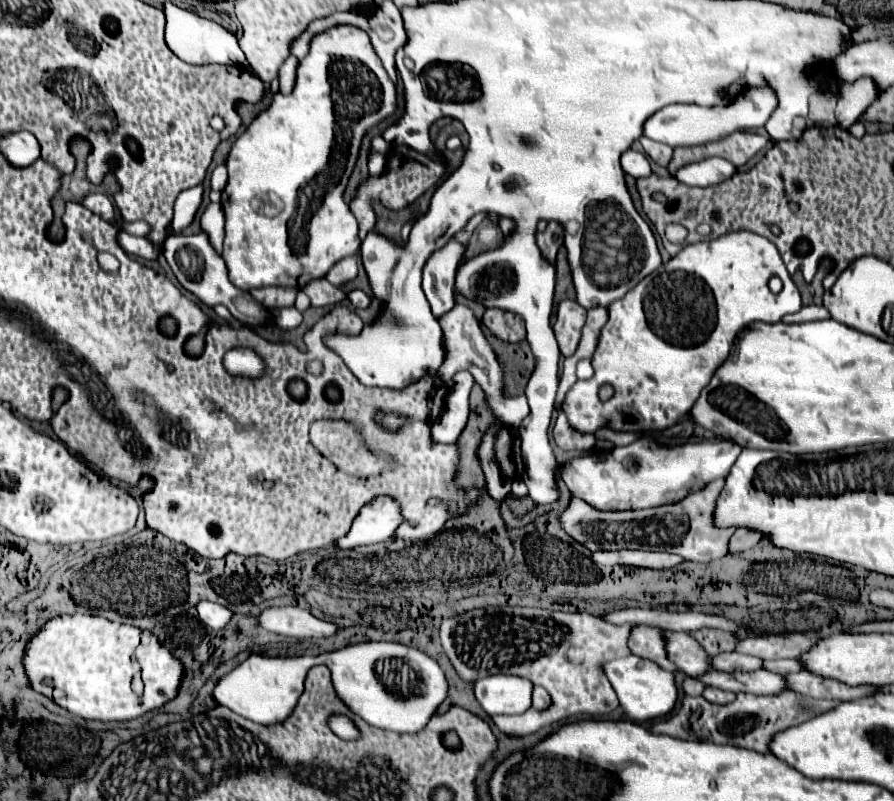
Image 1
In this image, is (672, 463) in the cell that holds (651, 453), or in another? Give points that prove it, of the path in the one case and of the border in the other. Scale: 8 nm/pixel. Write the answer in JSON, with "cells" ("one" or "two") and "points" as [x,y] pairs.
{"cells":"one","points":[[660,459]]}

